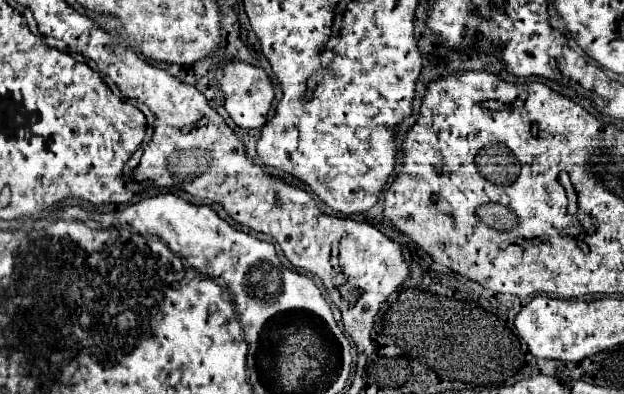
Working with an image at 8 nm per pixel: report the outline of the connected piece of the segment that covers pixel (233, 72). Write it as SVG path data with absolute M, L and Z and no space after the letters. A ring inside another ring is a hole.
M233 60L223 66L223 78L221 78L223 94L225 94L225 110L239 128L261 128L267 122L267 112L273 100L273 86L269 78L265 78L265 72L259 68L251 68L243 60Z

